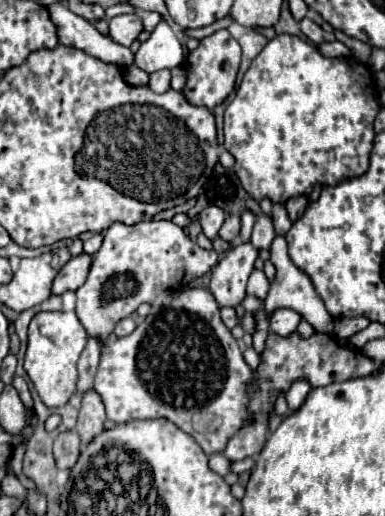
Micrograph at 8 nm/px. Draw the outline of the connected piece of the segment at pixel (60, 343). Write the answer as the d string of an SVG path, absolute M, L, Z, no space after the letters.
M41 312L29 324L29 346L25 352L25 372L43 404L57 408L69 402L77 384L77 360L87 344L87 332L75 312Z

